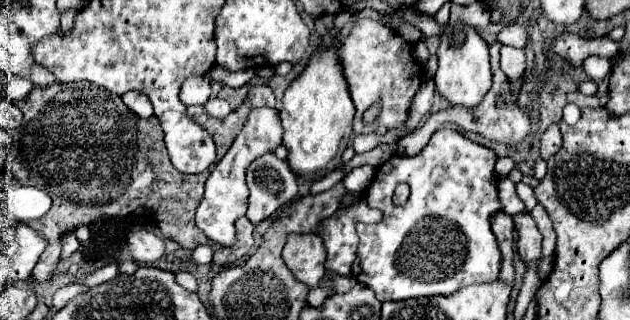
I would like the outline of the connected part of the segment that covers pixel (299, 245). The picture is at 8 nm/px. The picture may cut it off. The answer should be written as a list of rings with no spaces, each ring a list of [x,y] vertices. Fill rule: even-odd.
[[[315,233],[289,235],[281,251],[281,257],[297,281],[305,283],[309,289],[317,287],[325,275],[325,247],[321,237]]]

